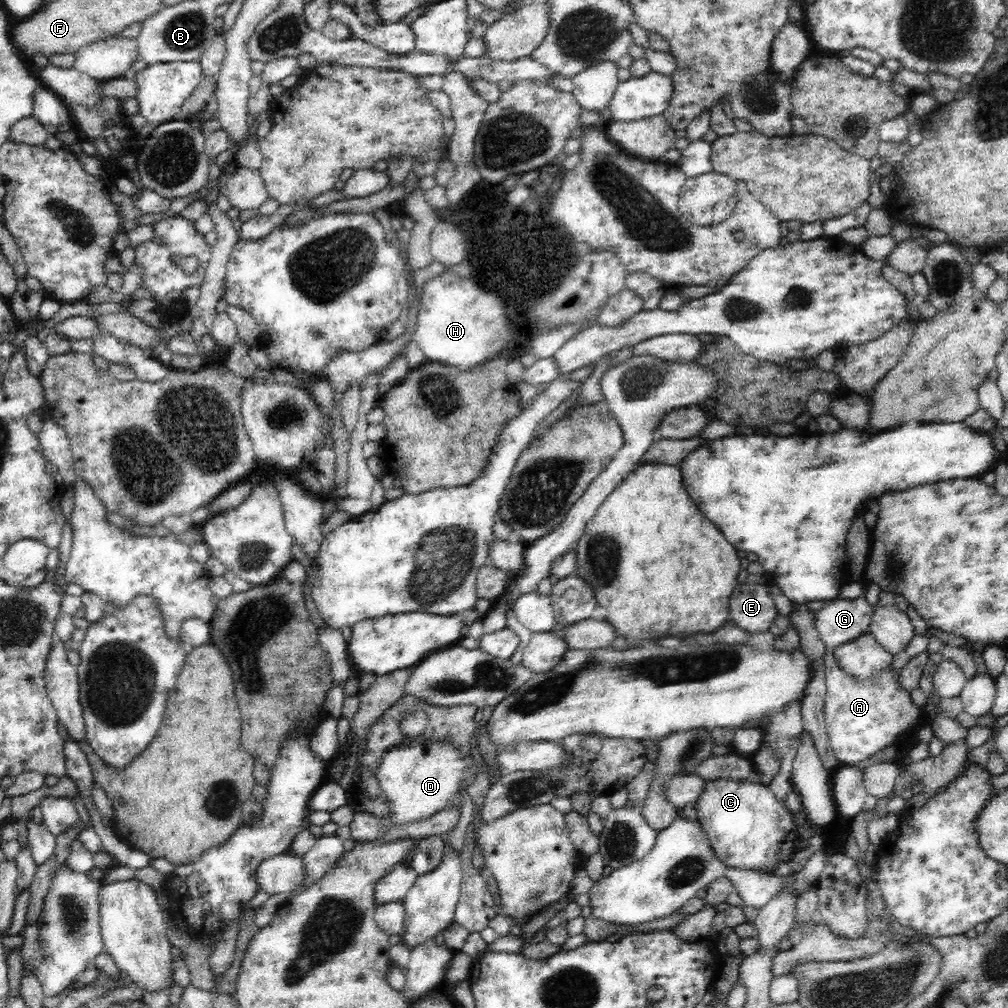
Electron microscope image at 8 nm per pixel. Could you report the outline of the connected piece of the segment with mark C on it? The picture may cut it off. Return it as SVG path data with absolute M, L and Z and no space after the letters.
M703 780L701 792L697 794L694 805L697 809L697 823L701 825L709 837L711 848L716 857L725 866L742 868L742 870L762 871L773 874L780 864L786 864L799 848L799 832L792 813L784 801L778 800L768 785L752 783L748 780Z

